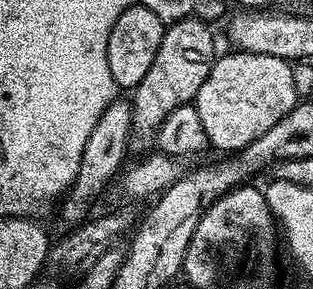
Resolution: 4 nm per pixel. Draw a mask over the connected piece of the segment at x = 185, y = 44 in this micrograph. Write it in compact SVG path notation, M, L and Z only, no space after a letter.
M187 17L165 28L158 55L154 55L154 63L150 63L150 71L146 71L142 83L138 83L130 93L132 141L140 141L144 151L153 148L153 138L163 120L175 108L193 104L202 83L206 83L206 75L210 75L218 56L212 29L209 22L199 21L196 17Z

